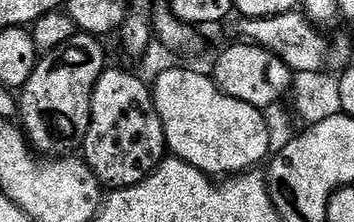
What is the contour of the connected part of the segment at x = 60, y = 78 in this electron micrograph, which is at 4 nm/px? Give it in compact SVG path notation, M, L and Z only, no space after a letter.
M78 33L70 37L66 45L47 52L37 62L30 81L26 81L18 99L18 119L36 155L64 157L83 144L90 123L94 85L106 69L100 43L94 35Z

